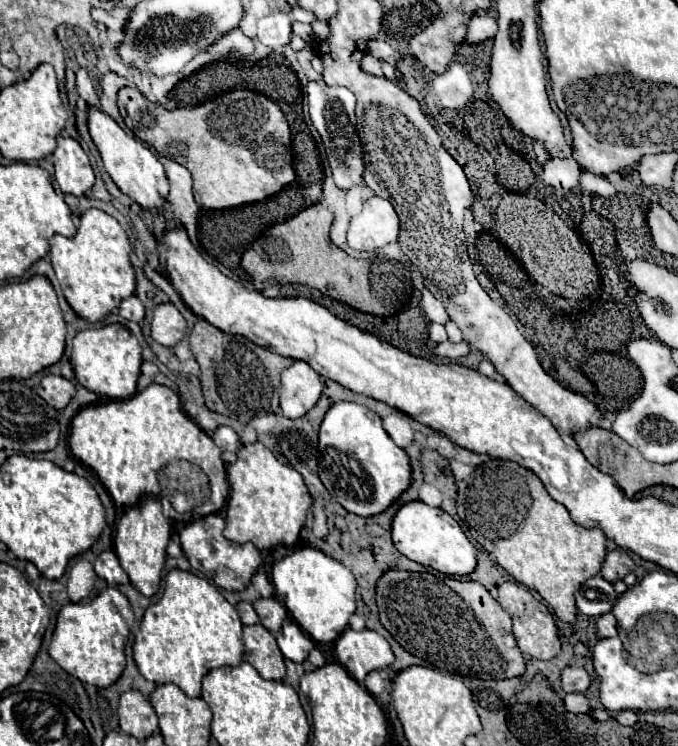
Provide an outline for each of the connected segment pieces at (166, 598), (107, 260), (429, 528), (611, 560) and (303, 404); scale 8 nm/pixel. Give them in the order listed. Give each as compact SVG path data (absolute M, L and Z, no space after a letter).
M173 569L165 579L163 597L145 609L133 643L133 659L141 675L155 683L173 683L185 695L199 697L201 679L217 667L243 663L241 619L237 609L203 577Z
M87 209L81 215L81 225L75 237L67 239L63 235L53 235L49 239L49 245L48 257L61 283L63 295L81 319L99 323L113 309L117 309L123 299L135 293L137 279L133 265L129 263L131 245L117 219L113 219L105 211Z
M409 501L397 509L391 523L391 537L395 547L405 557L421 565L433 567L445 575L467 575L477 565L477 551L467 541L459 523L443 509L429 507L423 501Z
M615 549L615 551L609 551L605 557L601 577L605 577L609 583L615 583L615 581L621 581L633 569L635 569L635 561L631 559L631 555L627 551Z
M295 361L281 375L281 409L289 419L305 415L319 399L323 389L321 377L305 361Z

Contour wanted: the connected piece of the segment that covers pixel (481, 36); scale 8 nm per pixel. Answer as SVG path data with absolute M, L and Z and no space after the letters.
M485 13L473 15L469 25L467 25L467 35L465 35L465 43L475 45L487 39L493 39L493 35L497 33L497 21Z

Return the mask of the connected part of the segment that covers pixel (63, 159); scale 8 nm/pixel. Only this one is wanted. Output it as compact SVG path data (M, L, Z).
M57 137L57 149L51 153L55 167L55 181L63 193L85 195L95 185L95 173L91 169L87 153L71 137Z

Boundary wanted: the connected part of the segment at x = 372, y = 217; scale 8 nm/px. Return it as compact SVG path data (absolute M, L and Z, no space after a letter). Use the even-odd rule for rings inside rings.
M373 195L363 203L363 211L351 221L347 243L355 251L371 251L393 243L399 235L399 219L393 205Z

